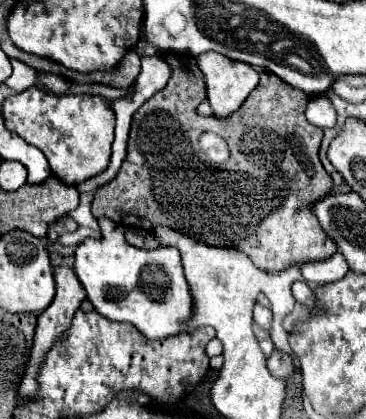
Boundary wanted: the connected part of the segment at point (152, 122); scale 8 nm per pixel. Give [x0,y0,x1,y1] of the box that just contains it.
[92,53,338,273]

